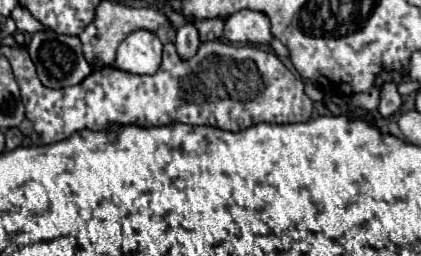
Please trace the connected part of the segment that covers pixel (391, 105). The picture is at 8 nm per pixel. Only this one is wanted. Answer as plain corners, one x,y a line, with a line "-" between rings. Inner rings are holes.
385,83
383,85
383,112
381,115
386,118
394,114
402,106
402,97
397,90
397,84

